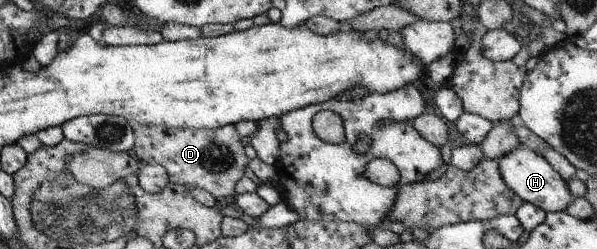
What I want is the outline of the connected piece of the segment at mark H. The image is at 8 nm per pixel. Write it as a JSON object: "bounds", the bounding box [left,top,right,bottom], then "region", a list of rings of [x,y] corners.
{"bounds":[495,146,572,213],"region":[[[518,146],[495,161],[504,184],[524,203],[533,204],[547,213],[548,211],[564,211],[572,201],[565,180],[560,178],[560,175],[542,155],[533,150]]]}

